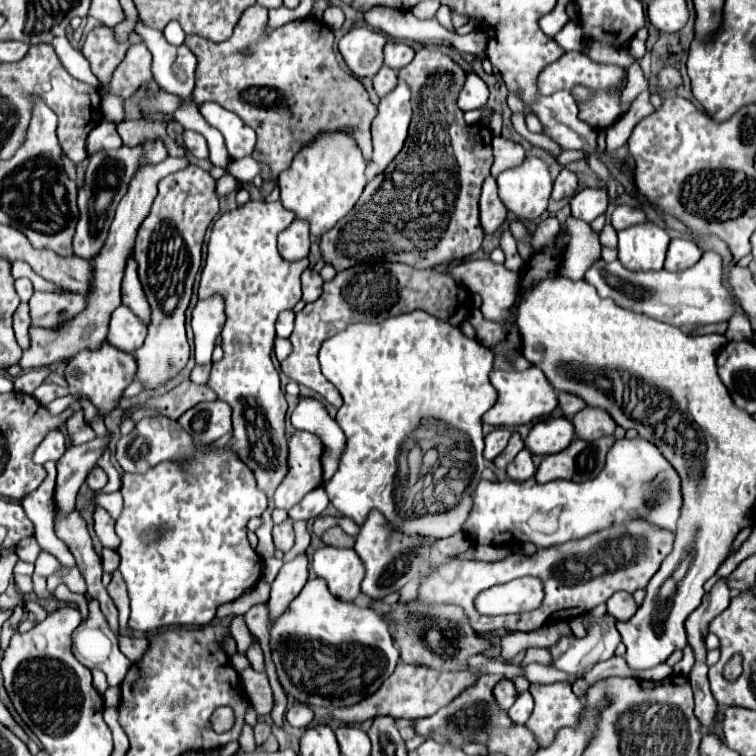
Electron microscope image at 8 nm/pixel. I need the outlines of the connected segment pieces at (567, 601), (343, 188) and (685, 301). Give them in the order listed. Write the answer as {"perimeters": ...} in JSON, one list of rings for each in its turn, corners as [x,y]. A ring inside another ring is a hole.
{"perimeters":[[[[631,520],[627,524],[613,524],[607,530],[589,534],[587,538],[581,540],[573,540],[573,542],[565,542],[565,544],[557,544],[551,548],[537,548],[537,552],[533,556],[525,556],[525,554],[509,554],[503,560],[497,562],[471,562],[471,560],[451,560],[441,564],[435,572],[431,572],[427,576],[427,580],[423,580],[421,588],[419,588],[419,598],[423,602],[443,602],[443,604],[457,604],[461,606],[469,620],[471,626],[479,632],[479,634],[489,634],[497,628],[509,628],[509,630],[537,630],[543,624],[549,622],[567,622],[571,616],[581,616],[587,614],[591,608],[605,604],[607,598],[619,590],[625,592],[635,592],[637,588],[645,588],[649,584],[649,580],[653,578],[653,574],[659,570],[661,562],[667,558],[667,554],[673,548],[673,532],[663,530],[655,524],[649,524],[647,520]],[[519,576],[535,576],[543,582],[545,586],[545,600],[541,602],[539,608],[531,610],[531,612],[523,612],[523,614],[511,614],[511,616],[479,616],[479,612],[475,610],[475,598],[479,596],[479,592],[491,588],[491,586],[499,586],[505,584],[513,578]]],[[[319,132],[309,144],[305,144],[289,170],[285,170],[277,184],[281,188],[281,202],[287,210],[295,212],[297,218],[305,218],[311,224],[313,236],[323,236],[331,230],[359,200],[367,180],[367,162],[353,136],[347,132]]],[[[703,252],[701,260],[683,272],[629,272],[619,262],[607,264],[599,260],[585,274],[585,280],[593,284],[603,298],[615,300],[621,308],[641,312],[679,328],[685,324],[685,330],[693,326],[729,322],[737,308],[741,308],[739,300],[729,296],[729,290],[723,286],[721,256],[713,252]]]]}

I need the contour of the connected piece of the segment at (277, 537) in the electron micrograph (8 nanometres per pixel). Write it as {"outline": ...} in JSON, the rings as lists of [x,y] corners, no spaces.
{"outline":[[[287,518],[283,524],[279,526],[273,526],[273,540],[275,540],[275,546],[283,552],[291,550],[293,542],[295,542],[295,534],[293,534],[293,520]]]}

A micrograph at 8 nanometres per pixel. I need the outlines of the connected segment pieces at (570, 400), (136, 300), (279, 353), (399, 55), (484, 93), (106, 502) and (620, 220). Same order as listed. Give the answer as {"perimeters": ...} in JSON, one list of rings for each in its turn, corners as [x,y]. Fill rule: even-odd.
{"perimeters":[[[[559,392],[559,408],[565,412],[565,416],[571,420],[579,410],[583,410],[587,404],[581,398],[575,398],[573,394]]],[[[129,258],[129,262],[127,262],[121,290],[123,290],[123,304],[127,308],[131,308],[133,314],[137,314],[137,318],[141,318],[145,324],[149,324],[151,322],[151,308],[149,308],[149,302],[141,290],[141,284],[137,278],[137,266],[135,266],[133,258]]],[[[275,338],[275,356],[277,360],[285,360],[291,354],[291,342],[285,338]]],[[[389,40],[385,44],[385,66],[393,68],[393,70],[401,70],[403,66],[407,66],[415,56],[415,50],[411,46],[407,46],[405,42],[393,42]]],[[[469,72],[467,82],[465,82],[465,86],[463,86],[461,94],[459,94],[459,108],[463,112],[477,110],[477,108],[487,104],[487,98],[489,98],[487,84],[475,72]]],[[[113,492],[113,494],[97,494],[95,496],[95,504],[105,508],[113,518],[119,518],[121,510],[123,510],[123,498],[121,492]]],[[[621,204],[611,214],[611,224],[615,230],[625,230],[625,228],[631,228],[631,226],[643,224],[643,222],[649,222],[649,220],[647,220],[647,214],[639,206]]]]}

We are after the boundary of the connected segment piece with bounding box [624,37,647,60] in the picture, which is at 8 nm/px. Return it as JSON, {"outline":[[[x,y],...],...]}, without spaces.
{"outline":[[[633,37],[632,41],[627,44],[627,48],[624,49],[636,60],[642,58],[647,52],[645,42],[639,40],[637,37]]]}

